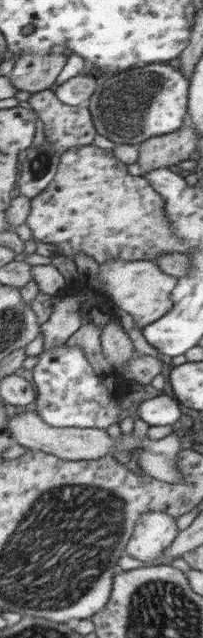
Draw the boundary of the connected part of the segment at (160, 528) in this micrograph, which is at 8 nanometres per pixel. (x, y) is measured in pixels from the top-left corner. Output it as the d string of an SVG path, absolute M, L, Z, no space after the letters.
M152 510L141 515L138 521L126 554L143 563L155 563L180 534L177 517L167 511Z

